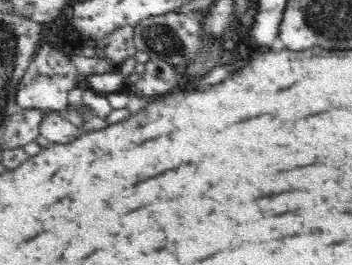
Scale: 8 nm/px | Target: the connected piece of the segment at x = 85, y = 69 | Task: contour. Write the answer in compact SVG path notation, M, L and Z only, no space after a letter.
M45 42L38 46L38 50L34 55L36 58L30 62L18 84L17 104L21 108L63 111L70 105L68 91L76 85L77 81L82 80L84 75L90 75L90 73L102 75L116 71L116 67L110 65L106 60L106 56L101 53L96 57L68 56L63 52L52 49Z

